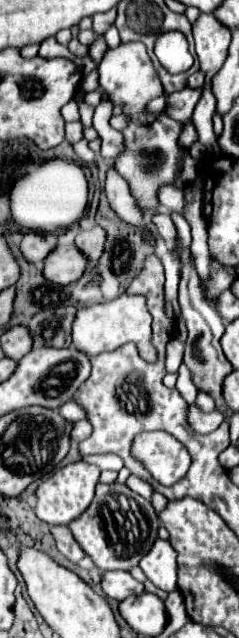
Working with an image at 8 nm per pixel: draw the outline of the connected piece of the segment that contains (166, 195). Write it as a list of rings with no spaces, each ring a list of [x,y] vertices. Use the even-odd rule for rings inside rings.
[[[161,185],[159,187],[159,203],[161,203],[161,209],[165,211],[179,211],[183,213],[183,207],[185,207],[185,199],[183,199],[183,189],[167,185]]]

